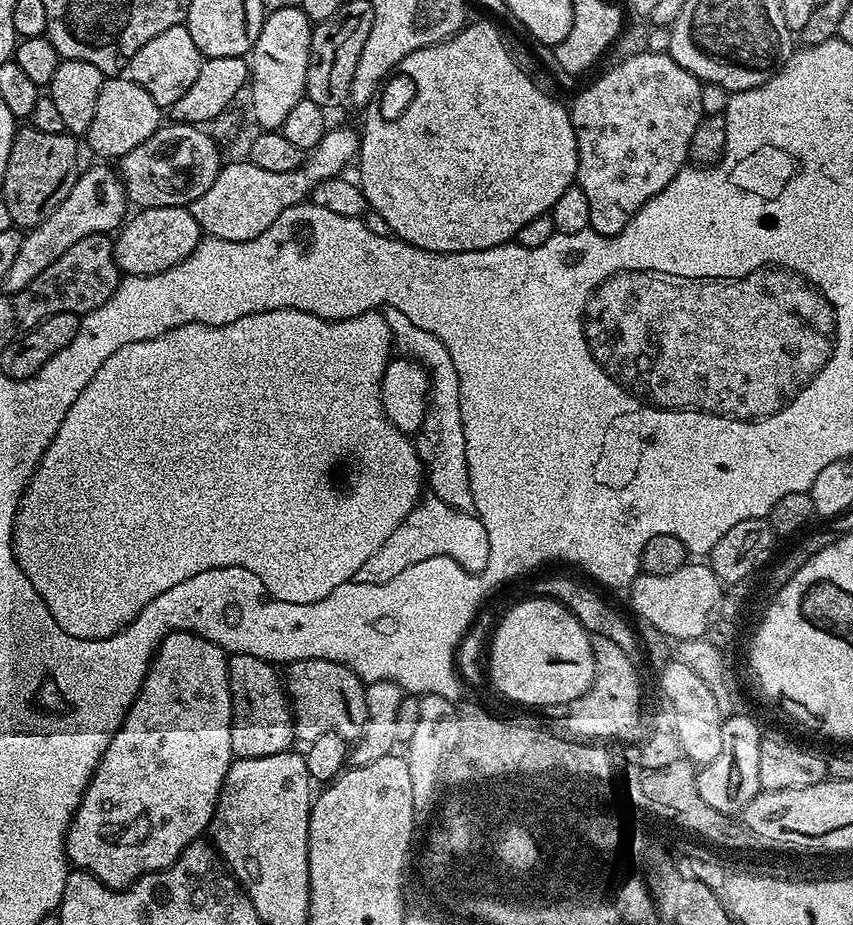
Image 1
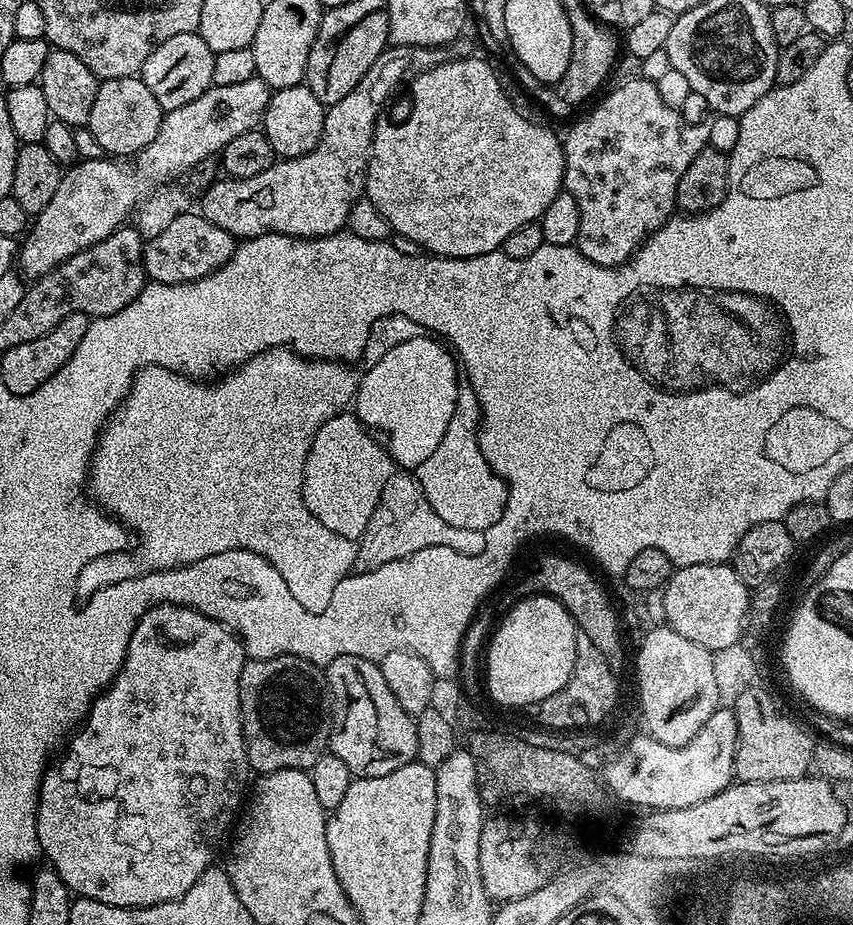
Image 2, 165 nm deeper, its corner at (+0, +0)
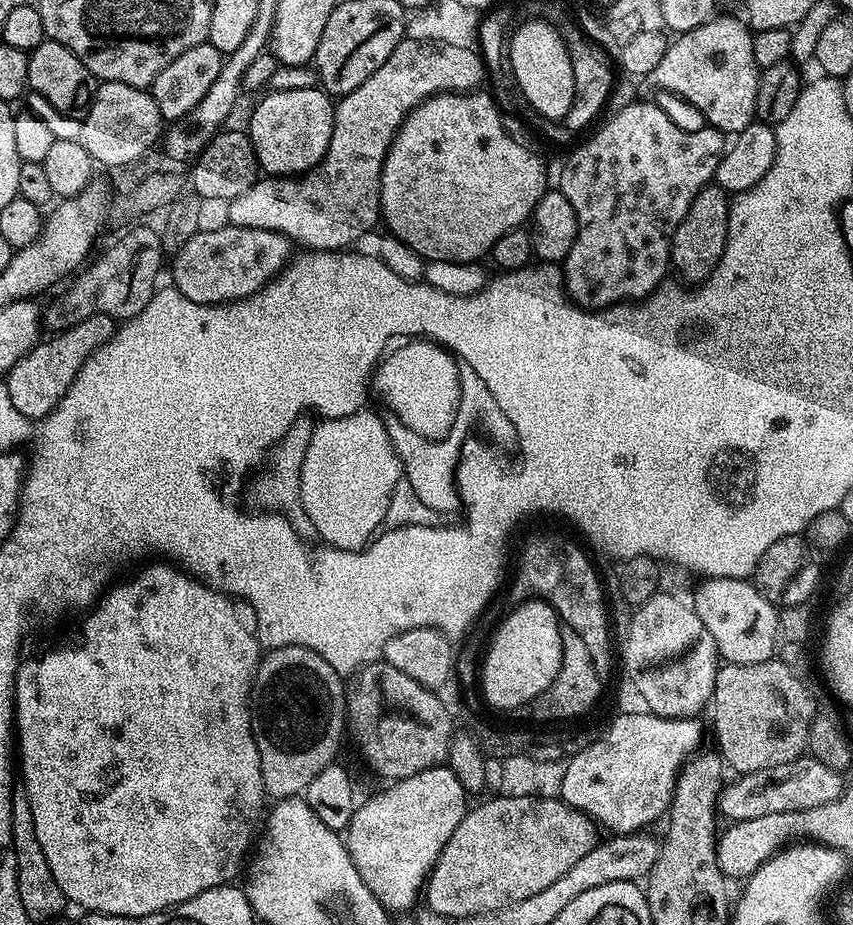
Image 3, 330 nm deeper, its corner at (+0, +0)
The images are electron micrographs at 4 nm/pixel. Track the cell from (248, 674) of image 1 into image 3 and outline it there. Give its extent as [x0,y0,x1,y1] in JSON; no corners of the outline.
[252,646,346,801]

